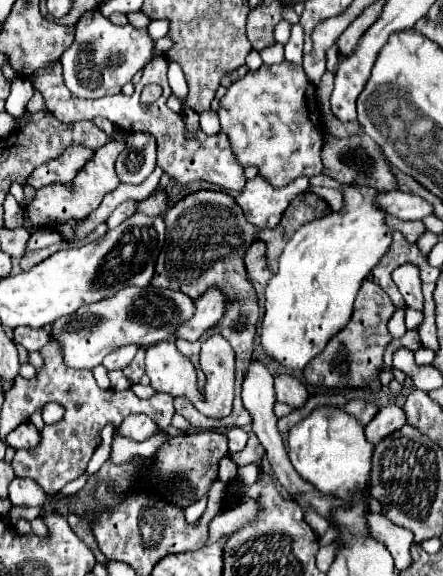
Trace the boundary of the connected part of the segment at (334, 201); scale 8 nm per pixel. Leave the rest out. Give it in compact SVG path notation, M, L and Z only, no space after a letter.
M311 186L308 187L307 191L314 192L323 197L329 204L332 211L340 211L342 208L343 199L341 191L326 187L312 188Z

